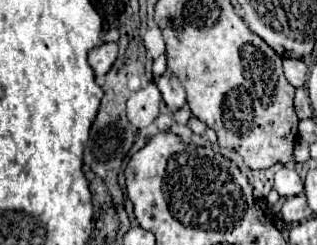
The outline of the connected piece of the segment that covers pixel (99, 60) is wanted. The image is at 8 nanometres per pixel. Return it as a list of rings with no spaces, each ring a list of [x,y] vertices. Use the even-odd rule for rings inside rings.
[[[103,43],[89,53],[89,63],[97,77],[103,77],[117,59],[117,43]]]

